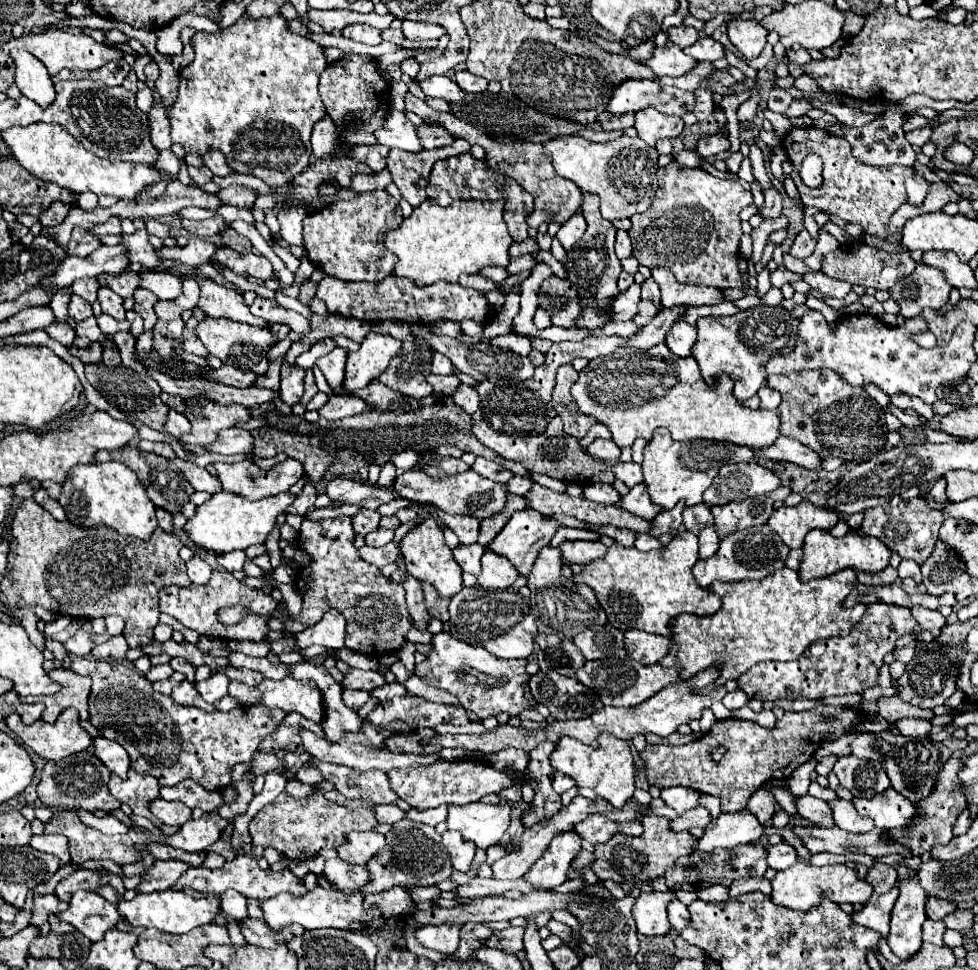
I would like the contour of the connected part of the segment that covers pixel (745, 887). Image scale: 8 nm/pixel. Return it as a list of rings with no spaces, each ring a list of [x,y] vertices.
[[[740,878],[730,884],[730,896],[736,898],[746,892],[762,892],[770,894],[770,882],[766,878]]]

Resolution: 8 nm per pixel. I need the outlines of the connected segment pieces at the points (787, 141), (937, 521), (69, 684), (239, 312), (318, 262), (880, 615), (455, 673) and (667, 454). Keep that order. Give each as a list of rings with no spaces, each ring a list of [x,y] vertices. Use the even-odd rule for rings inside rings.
[[[792,128],[784,138],[782,146],[794,164],[792,180],[800,192],[800,198],[804,206],[820,208],[828,214],[840,216],[848,224],[858,224],[864,228],[864,234],[872,234],[876,238],[886,238],[886,222],[890,216],[906,202],[906,188],[904,180],[912,176],[912,168],[908,166],[886,166],[886,168],[874,168],[874,166],[862,166],[860,162],[854,162],[850,158],[850,146],[846,142],[834,138],[826,130],[820,128]],[[806,154],[818,154],[824,160],[824,184],[822,188],[810,190],[800,180],[800,164]]]
[[[910,498],[906,502],[900,502],[898,506],[880,504],[876,508],[866,508],[858,534],[874,536],[880,542],[884,542],[892,552],[898,552],[902,558],[910,558],[910,560],[922,564],[936,546],[938,530],[942,526],[942,522],[944,522],[944,516],[938,510],[930,510],[926,506],[924,498]]]
[[[54,668],[48,672],[48,676],[60,684],[60,690],[54,696],[44,696],[42,704],[46,706],[42,712],[42,720],[44,722],[54,722],[58,718],[58,714],[62,710],[66,710],[68,706],[76,708],[80,714],[80,720],[88,718],[88,694],[90,694],[90,678],[86,676],[78,676],[72,670],[62,670],[62,668]]]
[[[184,274],[180,276],[182,280],[192,278],[198,282],[200,286],[200,298],[198,298],[198,308],[212,318],[230,318],[236,322],[246,322],[246,324],[254,324],[254,326],[268,326],[268,322],[264,322],[262,318],[256,318],[250,314],[248,306],[242,300],[242,294],[230,288],[224,288],[222,284],[202,276],[202,274]]]
[[[372,190],[372,192],[362,192],[358,196],[354,196],[352,200],[340,200],[334,204],[328,204],[320,210],[312,210],[306,214],[304,218],[304,250],[306,256],[310,258],[310,262],[320,268],[324,274],[334,276],[334,278],[342,278],[348,282],[380,282],[386,276],[392,274],[394,270],[394,254],[390,254],[384,248],[382,242],[382,234],[386,234],[386,230],[394,230],[402,224],[402,210],[398,206],[398,200],[392,198],[386,190]]]
[[[874,604],[874,606],[866,608],[866,614],[862,616],[862,620],[858,624],[854,624],[854,630],[846,638],[826,638],[822,642],[814,642],[814,646],[810,646],[810,650],[806,650],[806,654],[802,654],[802,658],[798,658],[798,660],[758,662],[750,670],[746,670],[742,676],[738,676],[736,682],[738,682],[738,688],[746,692],[748,698],[762,700],[762,702],[778,700],[778,698],[794,700],[794,698],[824,698],[824,696],[842,696],[842,694],[862,694],[866,688],[876,686],[878,668],[882,666],[884,654],[894,650],[894,642],[900,636],[910,634],[910,630],[918,630],[918,624],[910,616],[908,608],[898,608],[898,606],[890,606],[890,604]]]
[[[440,632],[432,636],[432,652],[426,656],[422,664],[416,664],[416,674],[424,682],[442,688],[454,694],[466,710],[472,710],[480,720],[488,716],[496,716],[498,712],[508,712],[510,716],[518,716],[526,710],[528,702],[524,698],[524,684],[528,682],[526,660],[500,660],[492,654],[486,654],[482,646],[470,646],[466,642],[458,642],[448,632]]]
[[[656,430],[652,440],[644,448],[644,462],[642,462],[644,484],[648,488],[652,504],[660,506],[662,510],[672,510],[680,500],[684,500],[686,506],[694,506],[702,502],[702,494],[712,484],[712,478],[718,474],[720,466],[750,462],[752,458],[754,452],[746,446],[734,446],[712,440],[676,442],[670,438],[670,434],[666,434],[666,430]]]

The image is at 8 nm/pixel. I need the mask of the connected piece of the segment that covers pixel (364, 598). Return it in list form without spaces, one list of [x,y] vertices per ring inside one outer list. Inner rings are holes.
[[[350,518],[336,520],[304,520],[298,534],[300,548],[310,556],[310,564],[300,568],[296,576],[296,588],[302,594],[302,610],[296,618],[278,604],[272,618],[284,620],[284,634],[296,634],[308,626],[314,626],[324,612],[336,608],[344,614],[346,622],[346,646],[354,652],[380,658],[380,652],[392,652],[406,640],[406,632],[412,626],[410,614],[404,602],[402,584],[386,578],[376,566],[364,562],[354,548],[354,530]]]

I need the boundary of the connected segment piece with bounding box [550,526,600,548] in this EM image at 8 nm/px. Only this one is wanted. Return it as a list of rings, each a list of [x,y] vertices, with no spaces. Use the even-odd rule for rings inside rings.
[[[558,526],[558,530],[556,530],[556,534],[554,534],[554,538],[552,538],[552,542],[550,542],[550,546],[558,546],[560,542],[564,542],[564,540],[598,540],[600,538],[600,534],[594,534],[594,532],[590,532],[590,530],[584,530],[584,528],[568,528],[568,526]]]

